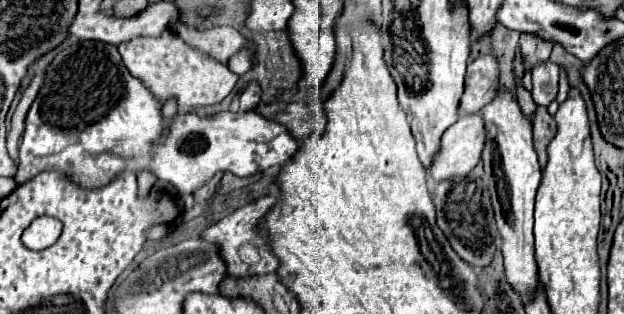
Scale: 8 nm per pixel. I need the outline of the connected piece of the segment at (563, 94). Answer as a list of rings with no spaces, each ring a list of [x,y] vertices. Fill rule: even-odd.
[[[563,67],[559,68],[560,68],[559,89],[558,89],[559,92],[557,94],[556,101],[558,102],[558,104],[561,104],[567,99],[570,86],[568,83],[566,72],[564,71]]]

